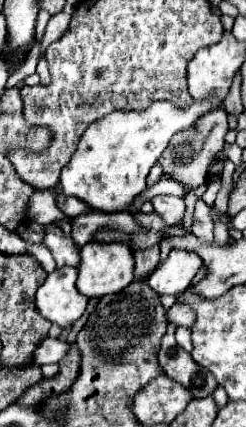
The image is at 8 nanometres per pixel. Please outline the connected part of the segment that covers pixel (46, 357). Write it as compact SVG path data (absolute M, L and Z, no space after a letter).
M46 337L46 341L36 347L34 363L40 363L40 365L58 363L60 359L64 359L64 355L66 355L68 349L70 349L68 343L60 341L60 339L50 339L50 337Z

